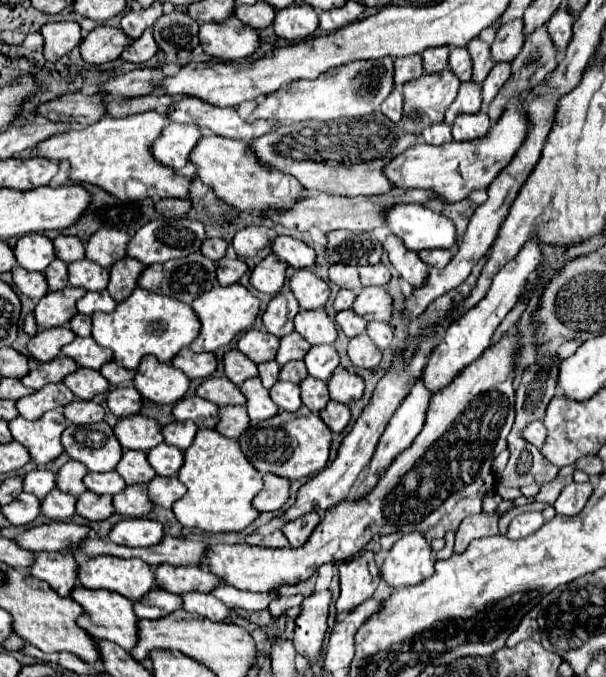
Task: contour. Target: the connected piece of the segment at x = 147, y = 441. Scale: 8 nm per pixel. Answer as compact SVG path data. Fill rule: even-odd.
M143 414L125 416L115 424L115 438L119 438L119 444L127 450L151 450L153 446L163 442L161 426Z

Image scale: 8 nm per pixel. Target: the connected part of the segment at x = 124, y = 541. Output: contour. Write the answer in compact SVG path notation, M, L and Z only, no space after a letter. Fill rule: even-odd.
M149 518L121 520L109 532L111 542L121 544L121 546L129 546L129 548L155 546L163 540L163 536L165 536L163 524L157 520L149 520Z

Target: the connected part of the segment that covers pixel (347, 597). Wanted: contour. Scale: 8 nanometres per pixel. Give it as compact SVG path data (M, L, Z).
M363 550L361 556L355 556L355 562L351 562L351 560L343 562L339 566L339 574L341 574L341 596L337 600L337 612L351 610L351 608L359 606L361 602L365 602L367 598L371 598L381 582L379 564L375 562L375 552L371 552L371 550Z

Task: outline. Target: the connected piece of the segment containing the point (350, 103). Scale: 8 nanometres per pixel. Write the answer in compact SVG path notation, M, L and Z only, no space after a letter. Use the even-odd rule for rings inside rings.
M385 56L379 60L349 62L345 66L329 70L327 74L321 74L315 80L295 80L289 86L279 88L277 92L265 96L265 100L249 116L249 122L257 118L275 120L279 124L301 122L309 118L321 122L329 122L341 116L355 118L375 112L379 104L391 94L391 90L393 90L393 58Z

